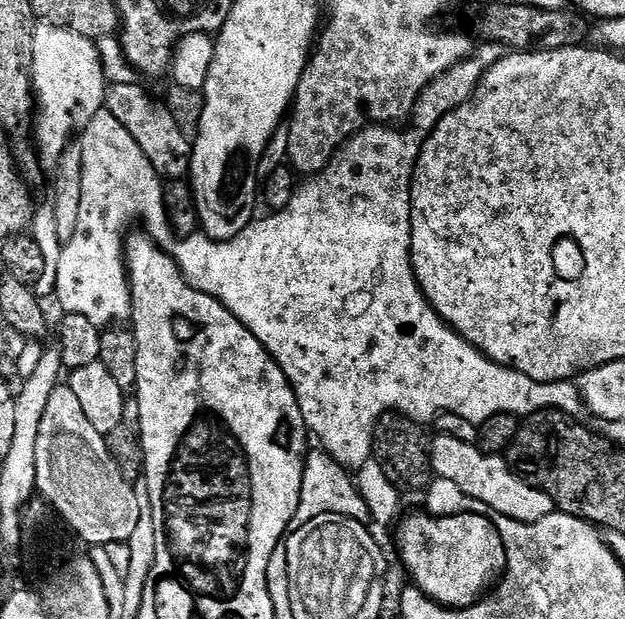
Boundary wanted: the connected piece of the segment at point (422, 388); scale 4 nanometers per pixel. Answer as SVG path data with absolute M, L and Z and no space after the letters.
M44 22L38 23L37 29L35 30L35 46L33 47L33 94L35 97L35 136L37 132L37 144L41 147L41 152L39 151L39 156L42 161L45 160L49 163L49 166L56 165L57 161L60 160L61 156L64 154L65 149L69 147L71 140L69 135L72 132L77 132L80 128L85 128L85 133L79 137L79 143L81 145L81 149L83 150L83 178L81 181L83 182L83 199L79 201L79 223L75 225L75 234L71 234L71 238L69 240L64 241L60 245L61 253L57 256L57 300L61 303L60 311L62 313L70 312L71 314L83 314L83 318L91 318L91 322L95 322L98 326L109 326L112 325L114 322L125 322L132 317L133 314L133 303L131 302L131 290L129 289L129 273L125 271L125 241L127 239L127 231L125 232L125 227L128 226L132 220L142 220L145 225L143 225L144 231L148 233L148 235L153 237L155 243L161 245L162 248L165 249L166 252L170 253L173 257L173 260L179 266L179 270L181 271L182 276L185 277L185 281L191 285L192 288L195 290L199 290L203 294L207 294L211 298L215 298L219 301L223 306L227 306L227 310L231 310L231 314L235 314L235 318L239 318L239 322L243 322L243 326L247 326L247 330L251 330L251 334L255 334L255 338L259 338L259 342L261 345L266 348L269 352L269 357L275 363L278 364L279 367L283 370L283 374L289 380L289 385L293 388L293 392L297 395L297 405L299 406L299 410L303 414L303 418L305 419L305 427L308 429L310 433L313 432L315 435L321 439L320 447L324 449L325 452L329 454L329 456L335 461L343 469L346 470L353 470L353 468L360 468L359 474L355 476L355 483L356 487L359 490L360 495L362 496L363 500L365 500L365 504L367 504L368 509L371 514L371 519L375 524L379 524L381 526L390 526L394 527L398 520L400 519L401 513L401 500L403 500L401 493L398 489L394 486L393 483L387 481L387 476L382 470L382 467L379 466L377 460L373 459L373 431L375 430L375 426L377 425L377 419L379 419L384 412L399 412L402 416L409 416L411 419L416 420L418 422L426 422L425 420L429 420L429 422L436 421L437 417L441 415L443 412L450 412L451 414L459 414L459 418L467 418L467 422L471 422L472 424L480 425L483 421L487 418L491 418L495 414L499 414L500 412L509 412L512 416L516 416L518 418L524 418L532 413L535 412L543 412L546 410L556 410L558 412L563 412L566 414L577 414L573 412L582 411L583 408L583 401L579 395L578 389L574 387L572 383L569 382L562 382L559 384L540 384L539 382L535 382L531 378L527 378L523 374L519 374L518 372L514 372L511 368L505 368L502 364L495 364L489 357L483 355L479 349L473 347L472 344L468 344L466 340L462 340L461 335L458 332L454 332L452 328L449 327L448 324L445 323L444 320L441 319L441 315L433 309L432 306L429 305L428 300L426 300L423 293L421 293L421 287L417 284L417 279L415 278L415 274L413 273L413 263L411 262L411 258L409 257L409 247L411 246L411 194L409 193L409 189L413 187L413 169L417 166L417 159L419 158L419 154L421 153L421 147L425 145L425 139L430 136L433 131L435 130L435 126L440 122L441 119L447 115L448 112L451 110L455 110L459 106L463 106L463 102L467 102L471 98L471 94L477 87L479 86L479 82L483 78L483 74L491 67L495 66L495 62L499 62L503 57L507 55L506 49L501 46L485 46L489 48L485 48L482 50L474 51L472 57L468 60L461 60L454 66L451 70L447 70L443 73L439 78L435 78L432 82L429 83L428 86L423 89L421 92L421 97L417 99L417 104L414 105L413 111L411 113L411 121L413 120L413 129L410 132L396 132L396 127L393 126L366 126L361 129L361 131L356 132L350 140L346 140L344 144L341 145L340 148L337 150L337 155L333 157L332 160L329 161L329 165L319 173L310 175L308 177L309 180L306 182L305 185L298 187L296 191L293 193L293 197L291 198L291 202L287 202L287 206L282 210L282 212L273 212L272 214L265 214L269 216L265 216L262 218L254 219L253 223L248 224L242 232L239 233L238 236L235 238L231 238L230 240L212 240L211 237L205 235L204 232L198 230L193 233L191 236L187 236L184 238L179 238L177 233L174 232L173 227L169 225L169 219L167 218L167 210L165 209L165 203L163 202L163 190L165 189L163 178L159 173L155 170L155 166L151 166L151 162L147 162L147 154L143 154L143 150L139 150L139 142L135 142L135 138L131 138L131 134L127 134L127 130L123 127L123 122L119 122L119 118L115 118L115 114L111 114L110 112L106 112L102 109L105 107L105 93L107 91L107 79L105 80L105 68L101 65L101 56L97 53L98 45L94 43L94 41L90 40L88 36L84 36L83 34L75 34L71 30L67 30L66 28L60 28L59 26L55 26L54 24L47 24Z

